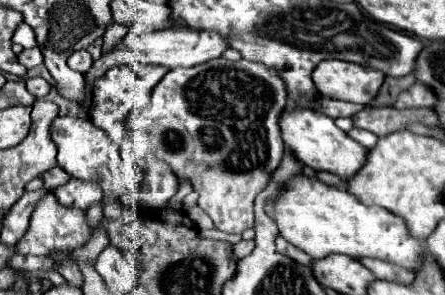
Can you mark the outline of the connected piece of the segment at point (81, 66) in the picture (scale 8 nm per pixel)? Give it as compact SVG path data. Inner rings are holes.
M77 50L77 52L73 52L73 56L69 56L69 66L73 68L73 70L77 70L77 72L81 72L81 74L87 74L87 70L91 68L91 64L93 64L93 60L91 60L91 54L87 52L87 50Z

